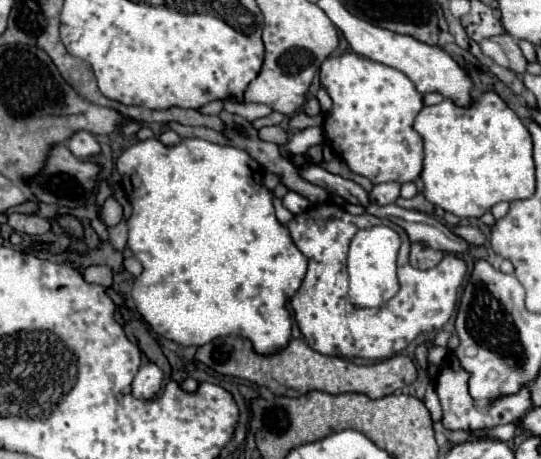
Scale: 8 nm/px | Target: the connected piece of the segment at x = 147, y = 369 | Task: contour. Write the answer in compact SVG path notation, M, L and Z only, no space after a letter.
M148 362L144 366L140 366L134 382L132 382L132 394L134 398L140 400L150 400L154 398L162 388L162 372L156 364Z

